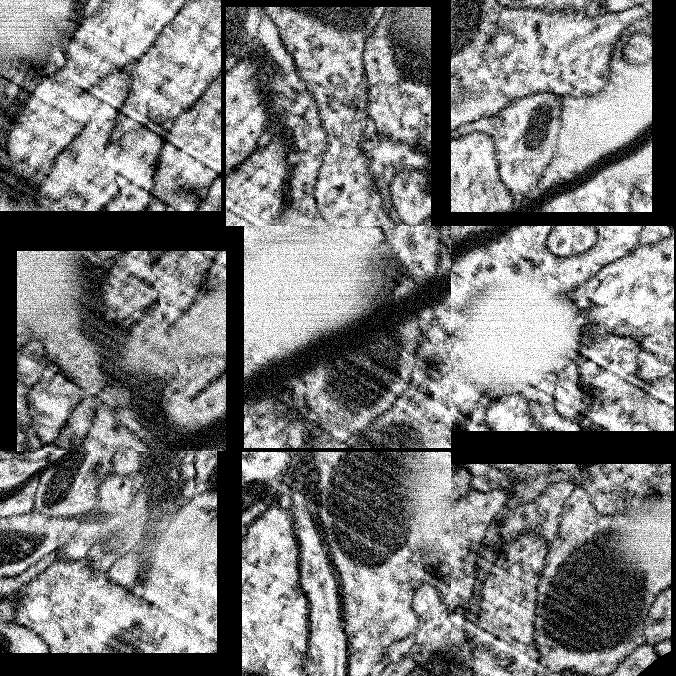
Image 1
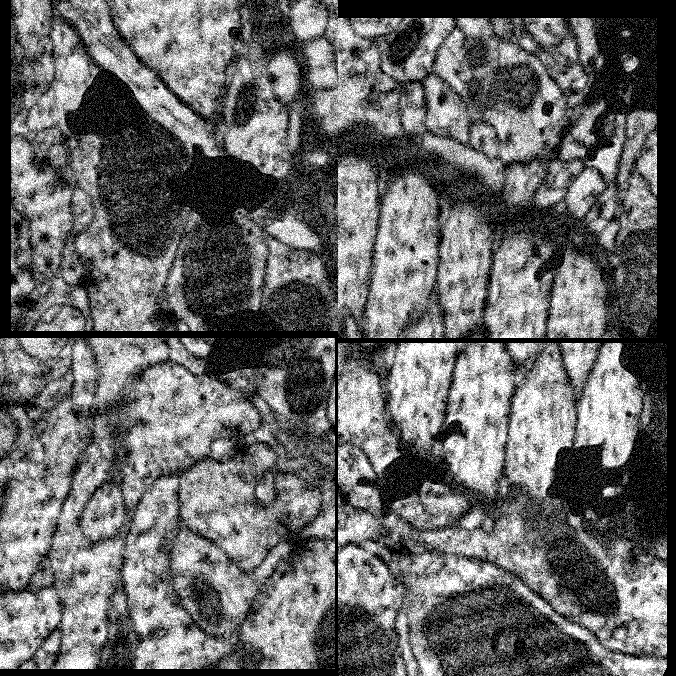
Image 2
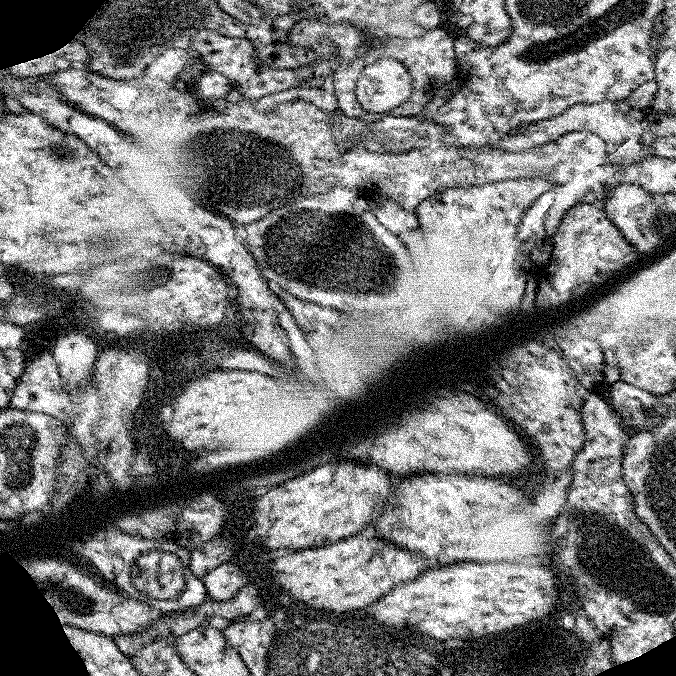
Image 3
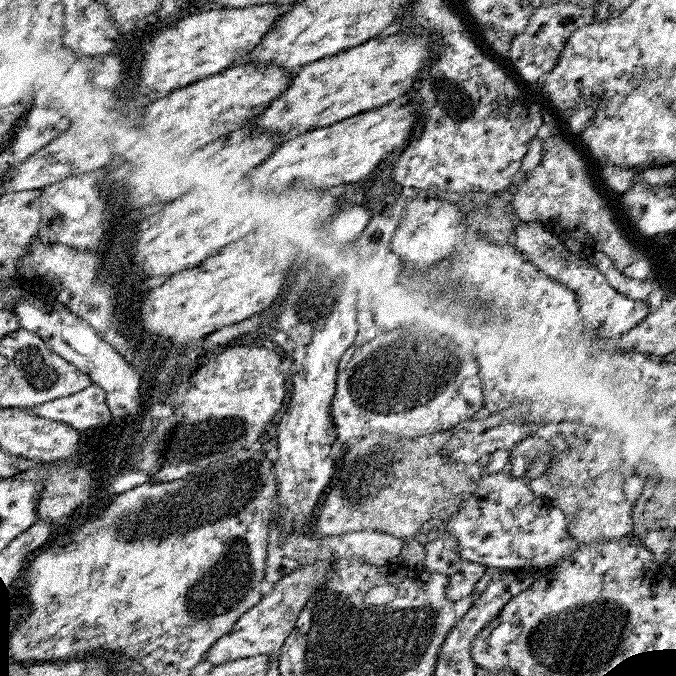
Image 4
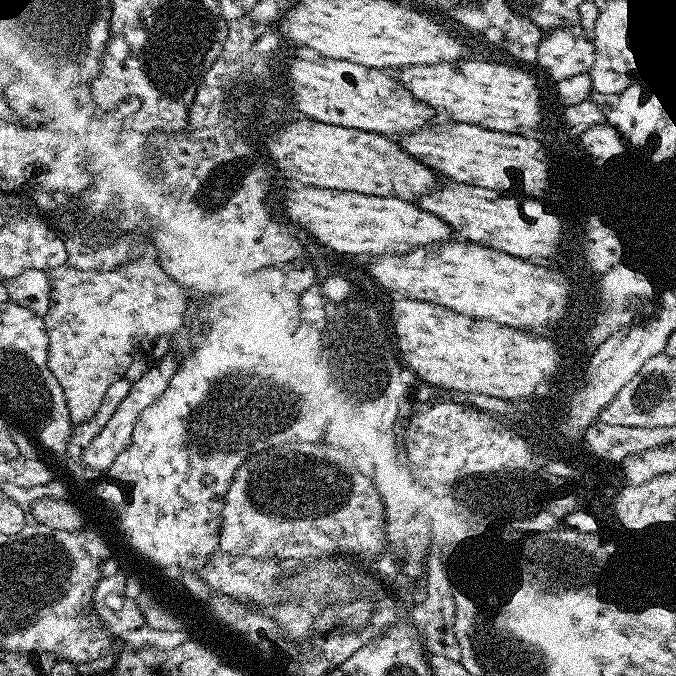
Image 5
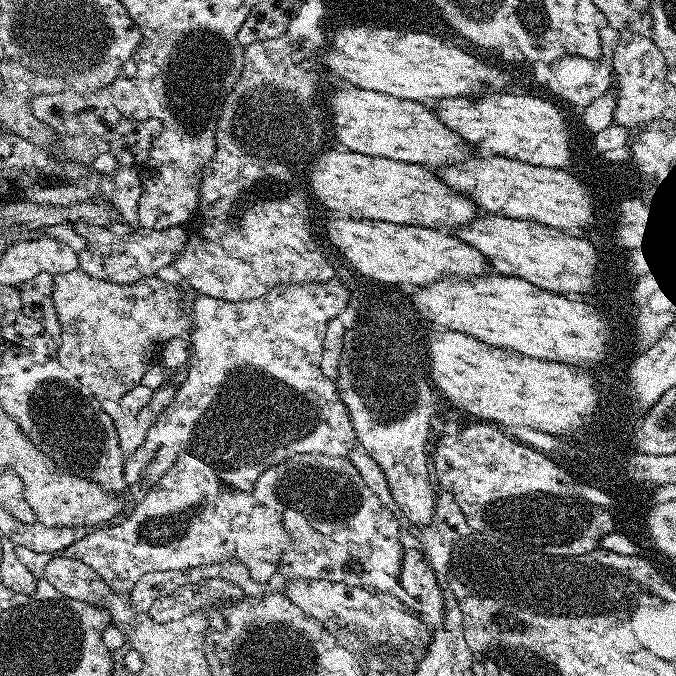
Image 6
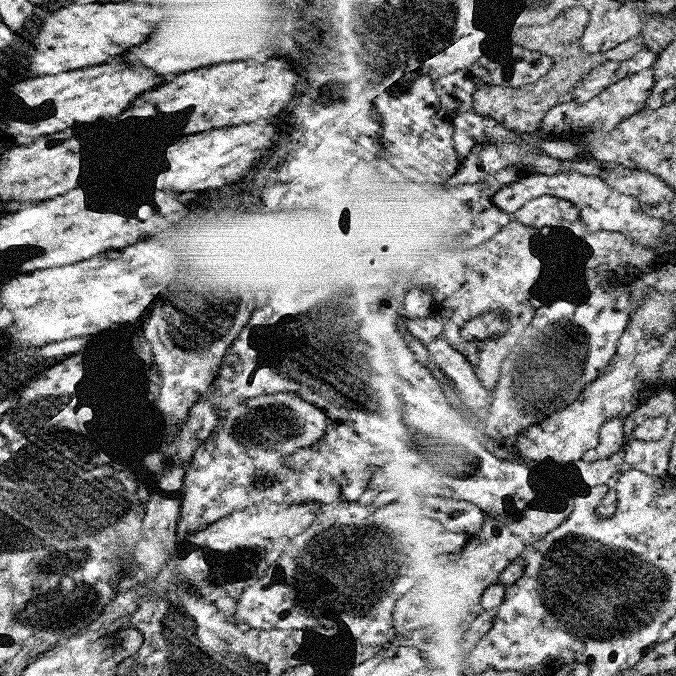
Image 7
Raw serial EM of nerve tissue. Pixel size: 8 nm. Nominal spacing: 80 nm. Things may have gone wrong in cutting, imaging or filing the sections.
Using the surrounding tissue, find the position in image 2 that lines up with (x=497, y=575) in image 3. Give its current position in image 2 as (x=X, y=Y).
(x=586, y=438)

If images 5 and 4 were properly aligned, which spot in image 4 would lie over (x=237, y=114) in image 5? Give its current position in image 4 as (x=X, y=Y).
(x=425, y=27)

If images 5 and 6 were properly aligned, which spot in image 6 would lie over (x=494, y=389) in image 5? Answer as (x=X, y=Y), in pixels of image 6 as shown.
(x=512, y=416)

